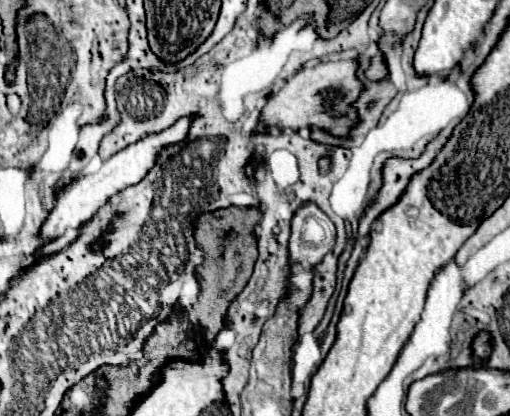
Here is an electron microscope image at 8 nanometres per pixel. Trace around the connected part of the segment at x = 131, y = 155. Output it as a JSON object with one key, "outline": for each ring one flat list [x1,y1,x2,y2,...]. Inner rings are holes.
{"outline":[[180,117,172,127,168,127,168,129,164,129,164,131,160,131,160,133,146,135,144,139,140,139,140,141,128,145,126,149,118,151,118,153,112,155,110,159,103,161,98,155,95,156,82,170,82,177,76,177,76,179,62,191,62,195,58,195,54,211,50,213,50,217,46,219,46,223,42,225,42,235,48,237,48,239,56,239,56,237,64,235,66,229,78,227,78,225,82,225,82,223,88,223,88,221,94,217,94,213,96,213,102,205,106,205,106,201,108,201,114,193,118,193,118,191,122,191,122,189,126,189,126,187,136,185,138,181,142,181,142,179,146,177,146,173,156,165,158,155,160,155,164,149,186,141,186,139,188,139,188,133,190,133,190,125,192,125,192,119,190,119,190,117]]}

